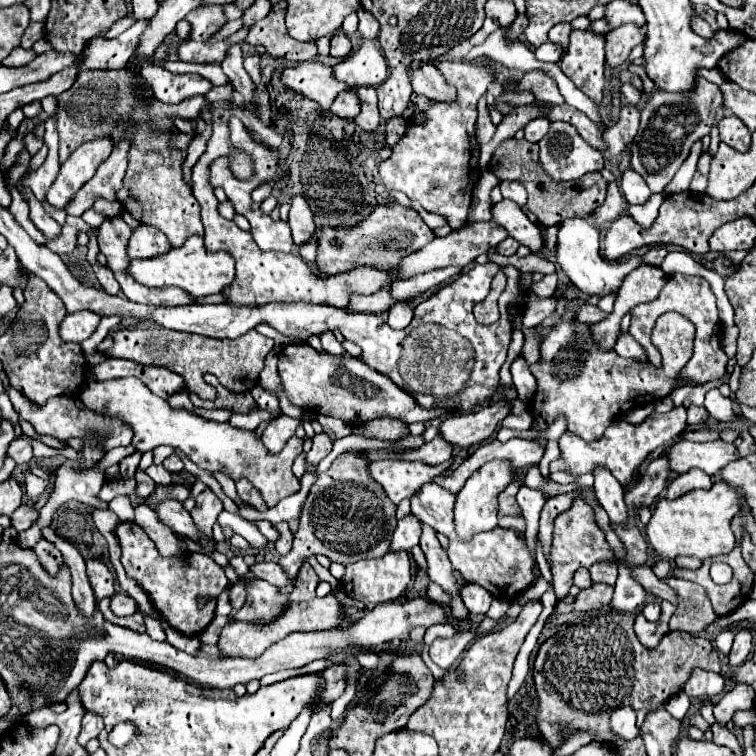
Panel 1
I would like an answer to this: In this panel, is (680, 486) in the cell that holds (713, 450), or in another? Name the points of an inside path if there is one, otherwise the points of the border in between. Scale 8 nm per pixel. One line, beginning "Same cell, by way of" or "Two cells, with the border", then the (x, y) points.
Two cells, with the border (675, 475), (688, 473), (690, 472), (690, 470), (693, 469), (700, 469), (700, 472), (705, 472), (707, 473), (707, 475), (710, 475), (713, 478)

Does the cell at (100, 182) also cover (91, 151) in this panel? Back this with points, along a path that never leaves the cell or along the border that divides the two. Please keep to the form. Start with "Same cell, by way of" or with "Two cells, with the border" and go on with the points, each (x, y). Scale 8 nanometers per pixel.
Two cells, with the border (66, 210), (67, 205), (70, 205), (71, 201), (76, 197), (77, 191), (95, 175), (97, 167), (111, 155), (114, 148)

